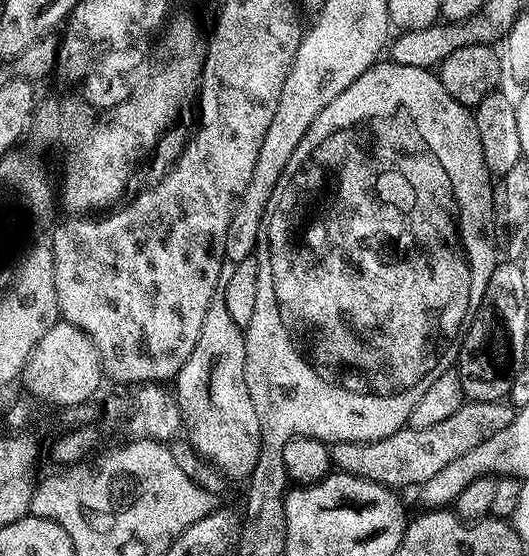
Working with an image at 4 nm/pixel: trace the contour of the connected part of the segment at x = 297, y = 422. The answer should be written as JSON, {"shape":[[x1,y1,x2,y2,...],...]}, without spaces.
{"shape":[[381,59,375,65,370,66,362,75,358,75,358,79,354,79,354,83,350,83,350,87,346,87,346,91,342,91,342,95,338,95,338,99,333,99,331,103,326,103,326,107,322,107,318,119,314,119,314,123,310,123,306,135,302,135,302,143,298,143,294,155,290,155,290,159,274,187,274,191,270,195,270,203,268,204,269,210,272,211,275,211,275,209,297,209,298,212,304,213,301,215,300,221,294,222,293,225,284,225,280,229,281,243,288,245,293,241,294,244,300,245,304,241,304,253,299,253,296,249,288,249,281,257,276,257,273,261,261,260,260,270,258,271,258,300,254,306,254,315,250,318,248,328,244,330,246,387,250,390,250,399,254,403,255,413,258,414,258,427,262,430,262,449,265,454,279,454,281,445,286,444,287,441,295,437,313,437,325,443,377,441,378,439,386,439,386,435,394,435,399,429,407,426,410,411,416,409,418,399,422,399,422,395,426,395,426,390,429,389,430,383,434,383,434,379,438,379,438,375,442,375,447,369,451,369,457,364,460,356,460,342,464,339,464,331,468,328,468,323,471,321,472,316,476,314,476,308,479,307,482,295,486,291,486,283,490,283,490,275,498,264,498,250,493,238,489,234,488,237,484,234,486,231,489,232,492,220,493,184,493,178,490,176,486,163,482,159,482,143,478,143,478,127,476,126,473,110,467,105,457,103,450,95,450,91,446,91,446,87,442,87,439,76,433,70,423,69,422,67,406,67,402,63,391,59]]}

